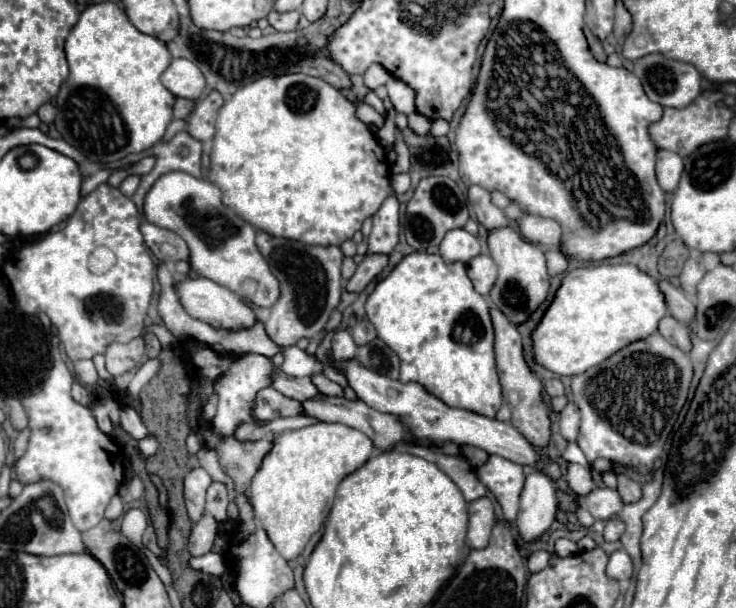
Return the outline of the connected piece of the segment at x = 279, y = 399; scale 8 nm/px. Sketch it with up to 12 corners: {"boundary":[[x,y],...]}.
{"boundary":[[273,387],[257,391],[251,417],[295,417],[301,403]]}

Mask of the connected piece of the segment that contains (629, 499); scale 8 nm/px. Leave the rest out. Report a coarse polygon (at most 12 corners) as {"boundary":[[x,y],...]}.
{"boundary":[[617,475],[617,491],[623,503],[641,497],[641,485],[627,475]]}

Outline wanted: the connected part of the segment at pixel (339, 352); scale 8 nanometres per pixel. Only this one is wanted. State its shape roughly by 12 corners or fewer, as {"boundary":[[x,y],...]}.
{"boundary":[[347,329],[333,335],[333,357],[351,359],[357,345]]}

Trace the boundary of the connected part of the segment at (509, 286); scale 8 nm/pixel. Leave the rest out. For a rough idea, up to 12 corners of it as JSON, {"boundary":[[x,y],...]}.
{"boundary":[[491,229],[491,303],[519,325],[547,295],[539,245]]}

